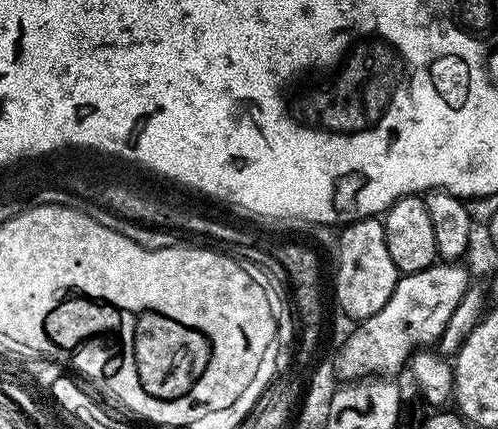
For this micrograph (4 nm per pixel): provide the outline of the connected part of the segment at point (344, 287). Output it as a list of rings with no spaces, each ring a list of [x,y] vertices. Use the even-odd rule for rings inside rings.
[[[378,217],[361,218],[358,222],[342,227],[338,234],[339,267],[335,270],[335,298],[349,317],[362,320],[385,308],[401,275],[389,257],[385,228]]]

